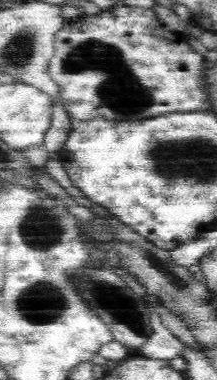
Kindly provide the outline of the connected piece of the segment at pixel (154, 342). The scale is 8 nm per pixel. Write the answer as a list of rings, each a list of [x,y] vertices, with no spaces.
[[[152,309],[149,312],[153,332],[148,342],[137,351],[137,354],[154,360],[170,361],[177,358],[186,350],[186,344],[175,338],[170,330],[164,328],[158,312],[153,312]]]

